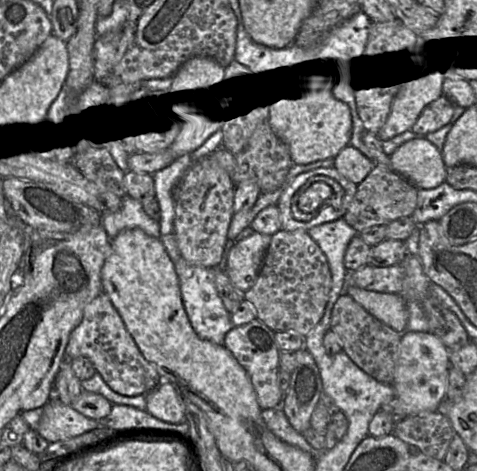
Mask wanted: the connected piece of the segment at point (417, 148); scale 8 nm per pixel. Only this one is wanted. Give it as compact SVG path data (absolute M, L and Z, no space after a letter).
M425 137L409 140L390 156L390 168L418 189L433 189L446 181L441 150Z

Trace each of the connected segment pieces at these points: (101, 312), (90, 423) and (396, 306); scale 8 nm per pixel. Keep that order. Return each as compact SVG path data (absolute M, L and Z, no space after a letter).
M103 292L85 307L80 324L70 334L65 360L77 357L89 359L106 384L120 395L145 395L163 381L155 367L143 357L110 298Z
M52 396L39 410L21 413L30 419L35 429L49 443L70 439L99 427L99 422L85 417L71 405L63 404Z
M348 287L345 293L360 304L369 314L394 331L405 331L409 312L406 301L395 293L380 293Z

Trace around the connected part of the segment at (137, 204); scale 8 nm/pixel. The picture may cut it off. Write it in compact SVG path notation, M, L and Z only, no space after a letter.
M124 194L121 208L102 215L102 227L110 239L125 229L139 228L152 237L160 237L159 222L150 218L142 209L141 202Z

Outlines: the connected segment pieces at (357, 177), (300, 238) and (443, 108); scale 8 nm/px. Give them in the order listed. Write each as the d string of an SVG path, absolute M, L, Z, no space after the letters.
M344 147L334 158L337 171L355 184L361 183L375 167L375 163L355 147Z
M280 229L271 235L254 285L244 292L256 319L273 332L294 332L305 337L323 316L331 286L327 259L307 231Z
M446 96L435 99L424 108L410 130L416 134L426 136L442 128L450 122L455 106Z

